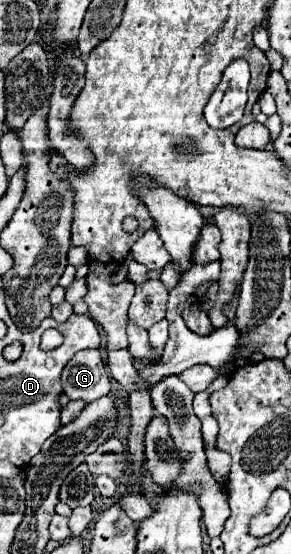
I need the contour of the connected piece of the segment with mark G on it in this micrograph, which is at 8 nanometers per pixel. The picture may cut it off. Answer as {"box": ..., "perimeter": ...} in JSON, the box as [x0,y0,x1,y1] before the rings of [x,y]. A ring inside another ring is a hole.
{"box":[62,349,112,401],"perimeter":[[[100,349],[78,351],[62,371],[62,391],[70,401],[96,401],[112,391]]]}

